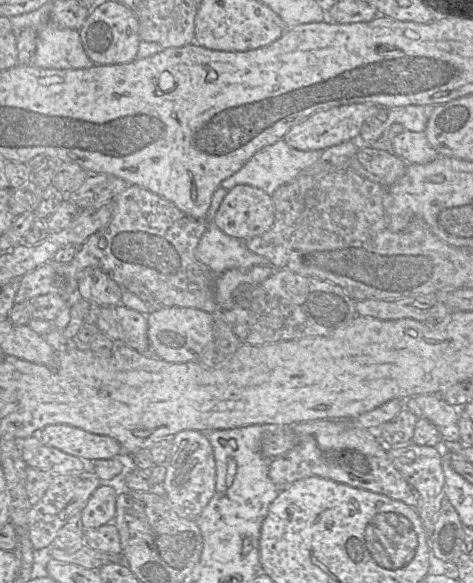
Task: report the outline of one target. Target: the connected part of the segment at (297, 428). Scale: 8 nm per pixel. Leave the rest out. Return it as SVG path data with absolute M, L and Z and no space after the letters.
M321 419L296 423L291 428L295 434L295 444L286 453L270 459L269 477L283 490L292 483L308 478L320 477L343 483L358 489L385 495L393 500L401 501L406 505L416 508L418 492L405 480L394 467L388 456L388 447L378 439L374 430L367 430L359 426L354 419Z

